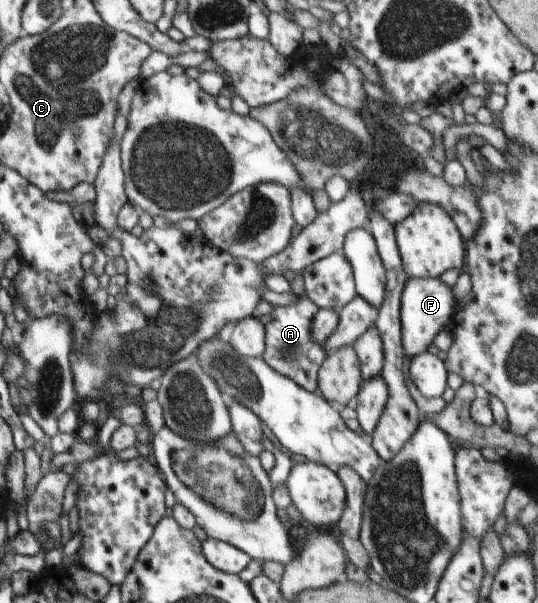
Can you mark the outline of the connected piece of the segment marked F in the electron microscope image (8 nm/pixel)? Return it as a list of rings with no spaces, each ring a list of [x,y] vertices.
[[[409,278],[401,295],[401,336],[406,357],[412,359],[427,351],[441,330],[447,329],[456,315],[457,299],[453,289],[438,278]]]

